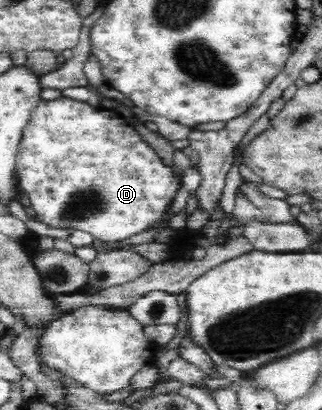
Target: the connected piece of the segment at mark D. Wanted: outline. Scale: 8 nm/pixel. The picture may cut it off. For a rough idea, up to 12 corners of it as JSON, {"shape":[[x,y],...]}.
{"shape":[[40,100],[16,173],[43,223],[104,242],[178,186],[112,109]]}

